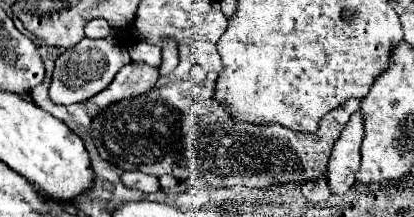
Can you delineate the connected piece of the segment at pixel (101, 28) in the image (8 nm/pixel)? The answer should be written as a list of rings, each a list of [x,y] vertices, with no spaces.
[[[97,17],[97,19],[87,21],[85,27],[83,27],[83,31],[85,31],[85,37],[99,39],[99,37],[105,37],[107,33],[111,33],[111,27],[109,27],[109,23],[105,19],[99,19]]]

